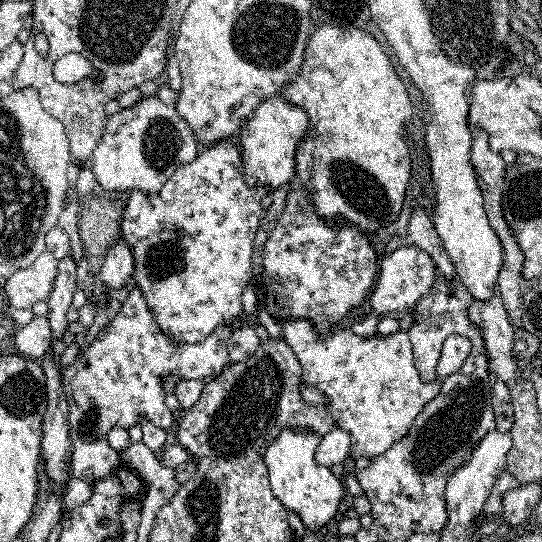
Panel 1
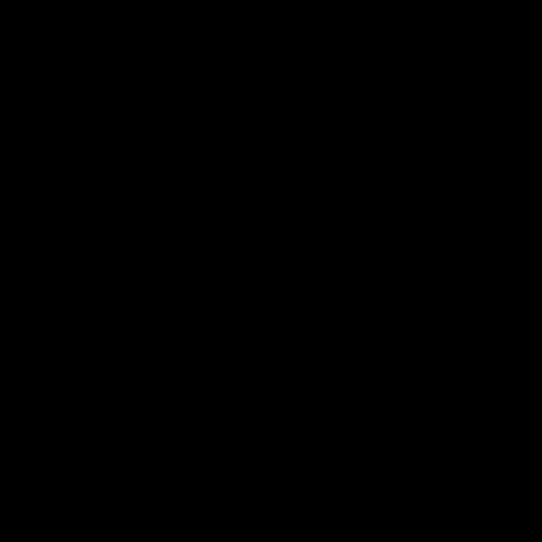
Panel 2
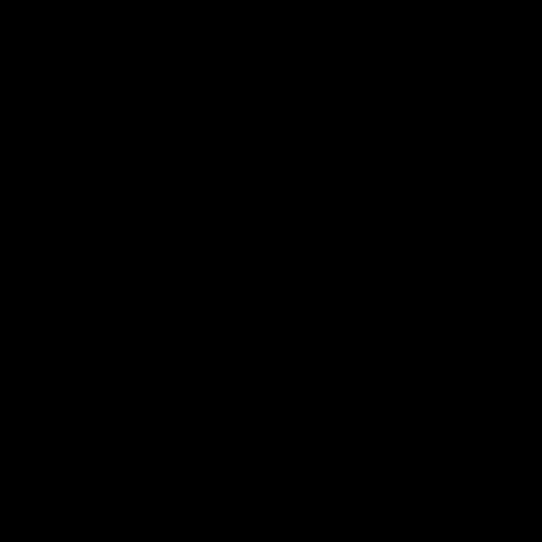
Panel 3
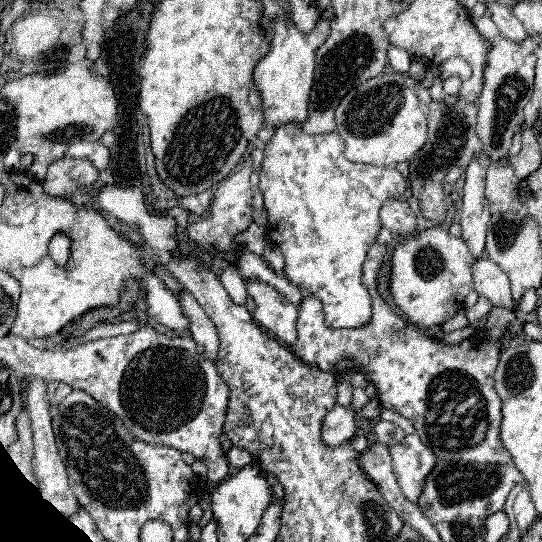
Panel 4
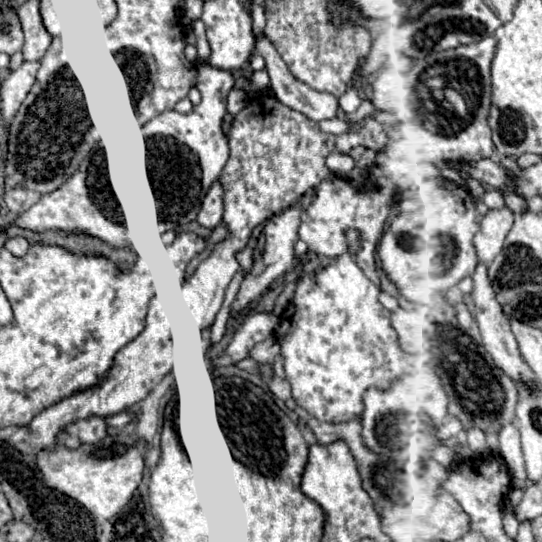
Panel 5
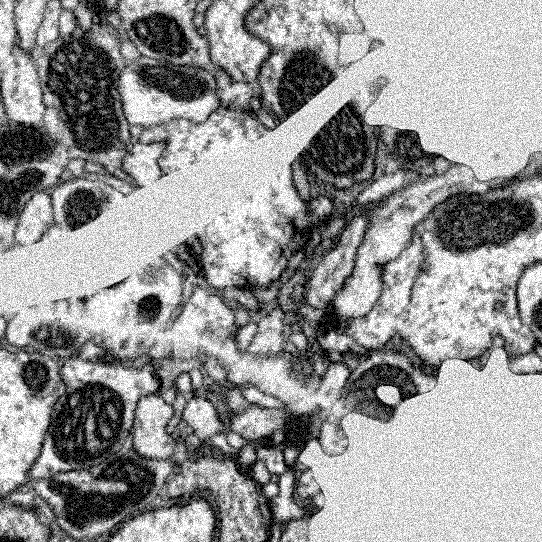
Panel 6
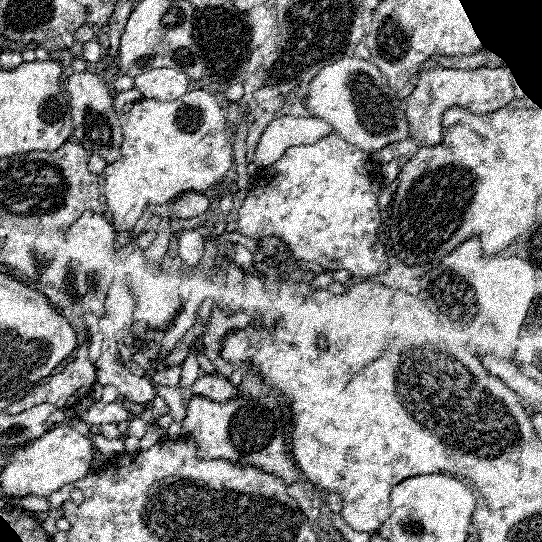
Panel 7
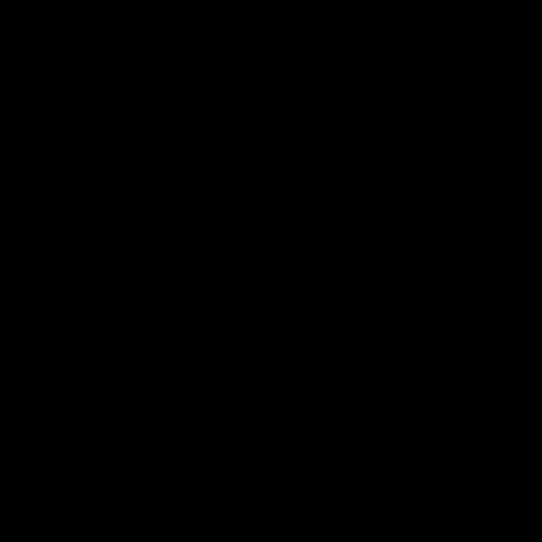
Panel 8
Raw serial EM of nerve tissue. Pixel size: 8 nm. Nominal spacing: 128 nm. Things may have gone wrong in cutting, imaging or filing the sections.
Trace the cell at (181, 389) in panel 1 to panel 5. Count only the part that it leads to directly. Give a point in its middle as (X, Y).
(317, 106)

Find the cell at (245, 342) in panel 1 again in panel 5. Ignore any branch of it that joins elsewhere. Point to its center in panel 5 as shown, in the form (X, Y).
(279, 234)

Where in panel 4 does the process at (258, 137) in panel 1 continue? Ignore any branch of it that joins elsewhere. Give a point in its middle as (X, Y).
(282, 78)

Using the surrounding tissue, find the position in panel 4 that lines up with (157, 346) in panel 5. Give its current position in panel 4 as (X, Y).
(161, 224)

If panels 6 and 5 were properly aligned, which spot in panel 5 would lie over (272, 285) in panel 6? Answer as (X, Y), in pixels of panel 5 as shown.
(290, 286)

